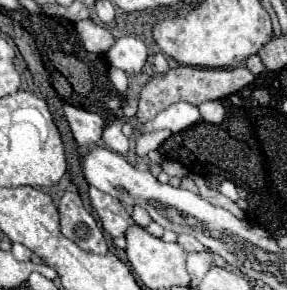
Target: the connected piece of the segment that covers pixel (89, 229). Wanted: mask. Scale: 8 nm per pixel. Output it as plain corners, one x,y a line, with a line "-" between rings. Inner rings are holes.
65,192
59,202
61,232
65,238
75,242
81,250
89,254
107,254
107,242
95,222
95,218
85,210
77,192

